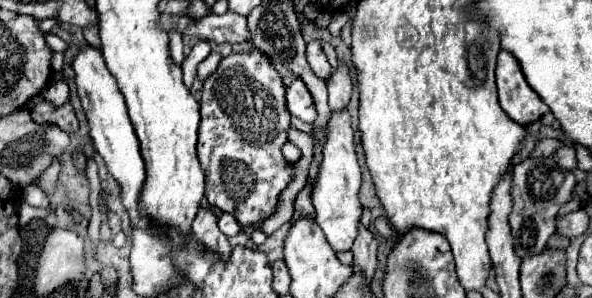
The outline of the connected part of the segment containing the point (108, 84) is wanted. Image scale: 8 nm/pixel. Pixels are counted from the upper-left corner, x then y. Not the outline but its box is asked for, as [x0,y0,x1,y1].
[71,44,151,228]

